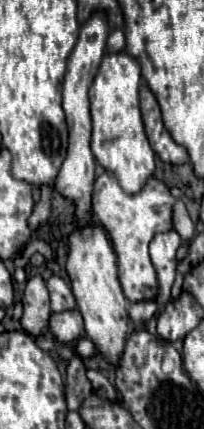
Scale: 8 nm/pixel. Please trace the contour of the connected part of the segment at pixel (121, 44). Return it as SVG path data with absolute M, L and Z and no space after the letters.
M115 28L107 40L107 52L121 52L121 50L125 50L125 34L123 30Z

